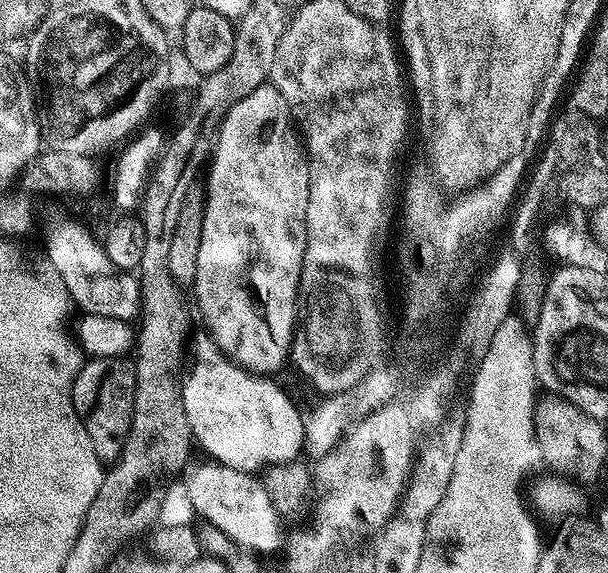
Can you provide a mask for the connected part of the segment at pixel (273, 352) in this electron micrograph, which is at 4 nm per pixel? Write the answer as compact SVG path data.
M266 84L255 88L255 92L251 92L251 96L243 96L243 100L239 100L239 104L235 104L235 108L231 108L231 112L227 112L227 116L221 121L221 129L217 131L211 161L207 166L207 174L209 170L209 190L204 191L205 211L203 212L203 240L199 244L199 268L197 269L197 278L193 281L191 287L192 293L197 293L197 302L195 298L195 306L201 309L201 318L205 321L204 329L213 338L214 344L226 355L226 357L235 365L246 371L250 371L255 375L269 376L272 370L280 368L284 362L288 363L291 358L291 347L293 345L293 332L297 324L297 296L301 288L301 269L303 268L303 252L307 244L307 192L309 191L309 155L303 145L302 139L299 137L298 127L293 121L293 114L289 111L287 100L283 100L283 96L273 87L272 84Z

